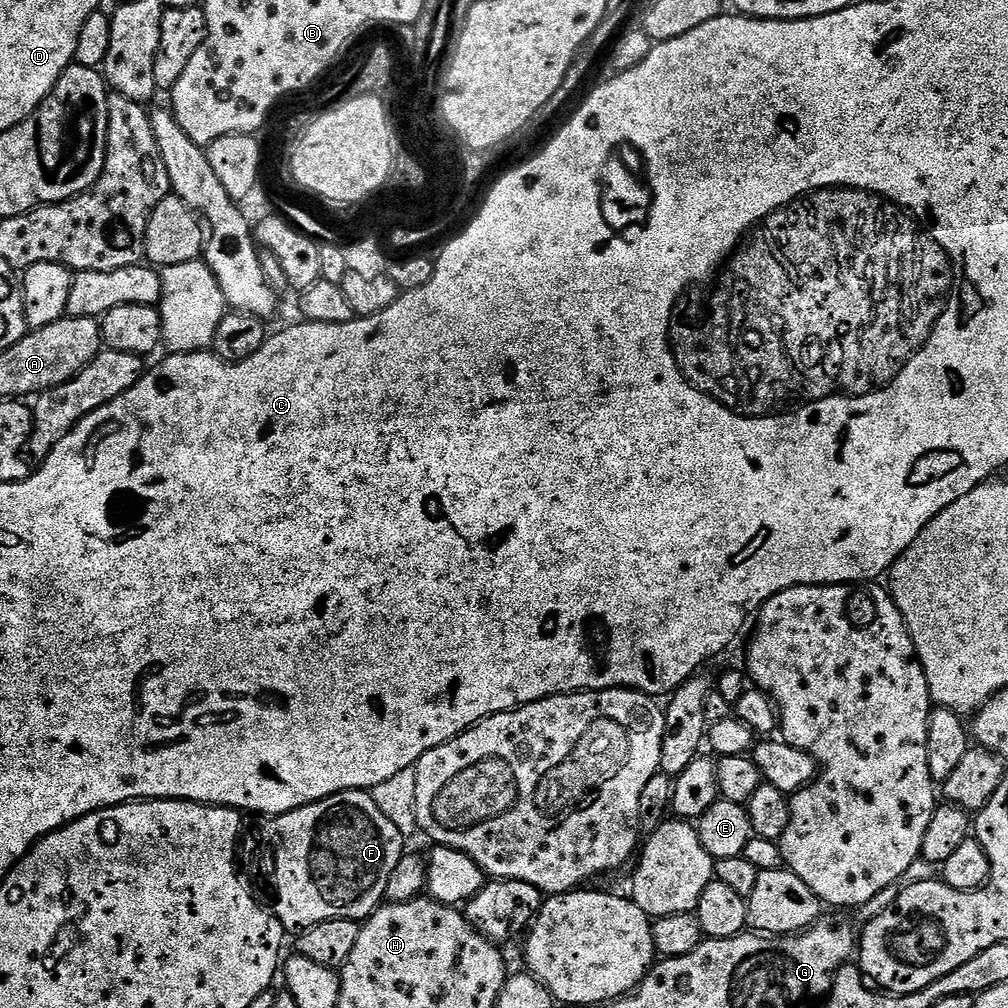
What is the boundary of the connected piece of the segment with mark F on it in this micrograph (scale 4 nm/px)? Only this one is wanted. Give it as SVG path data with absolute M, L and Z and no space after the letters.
M368 790L335 792L324 800L273 816L268 824L272 840L276 841L276 848L280 848L280 921L292 934L318 926L318 922L330 922L330 918L367 920L380 907L386 894L386 882L390 882L394 866L398 866L405 854L406 838L398 826L374 806L374 798Z

